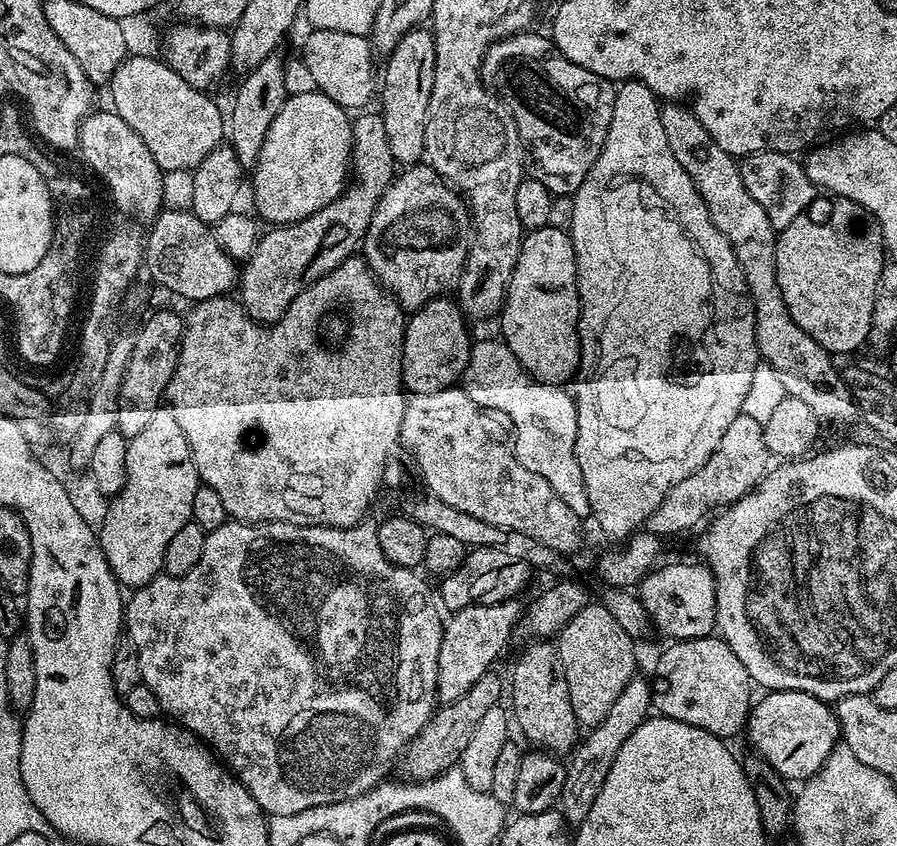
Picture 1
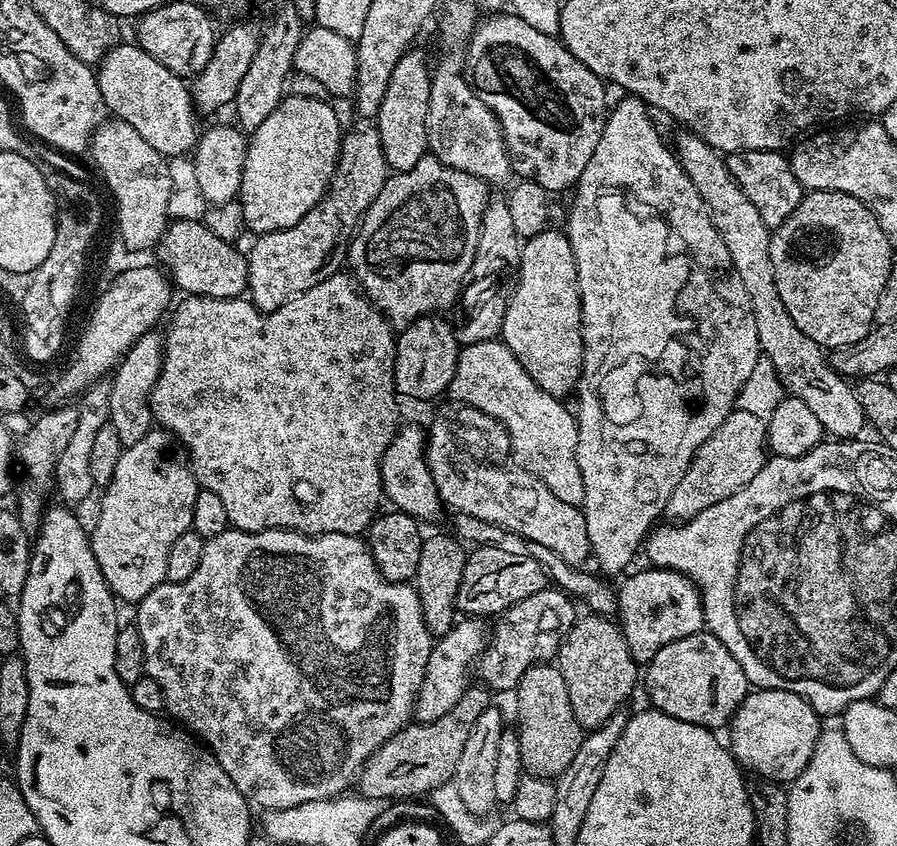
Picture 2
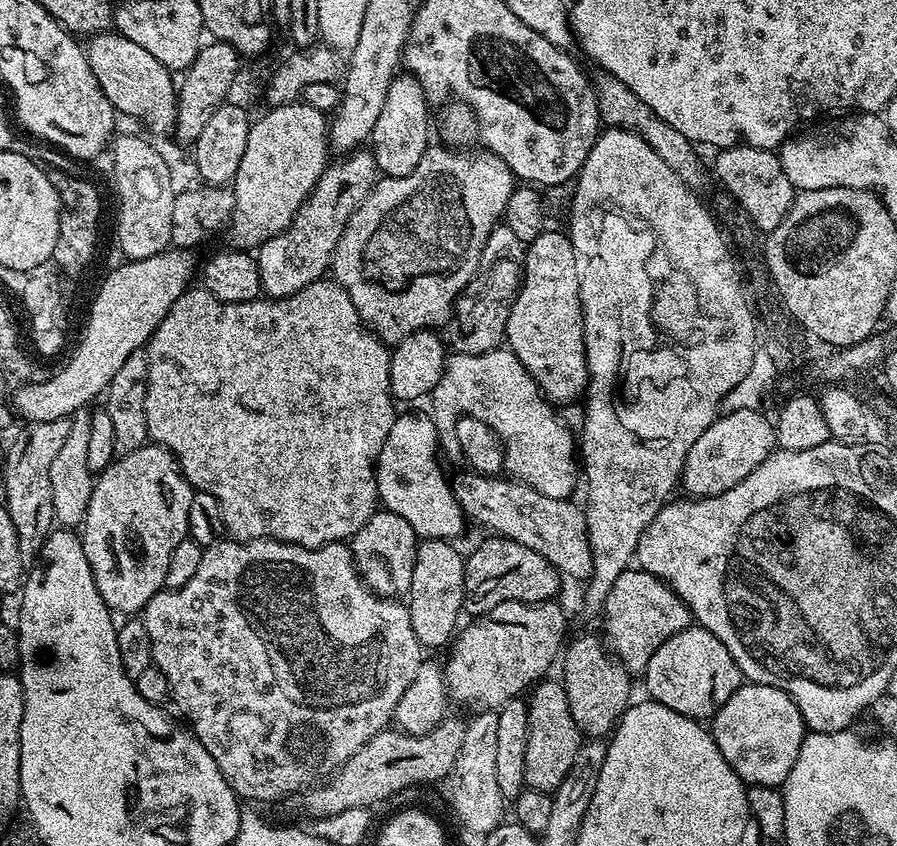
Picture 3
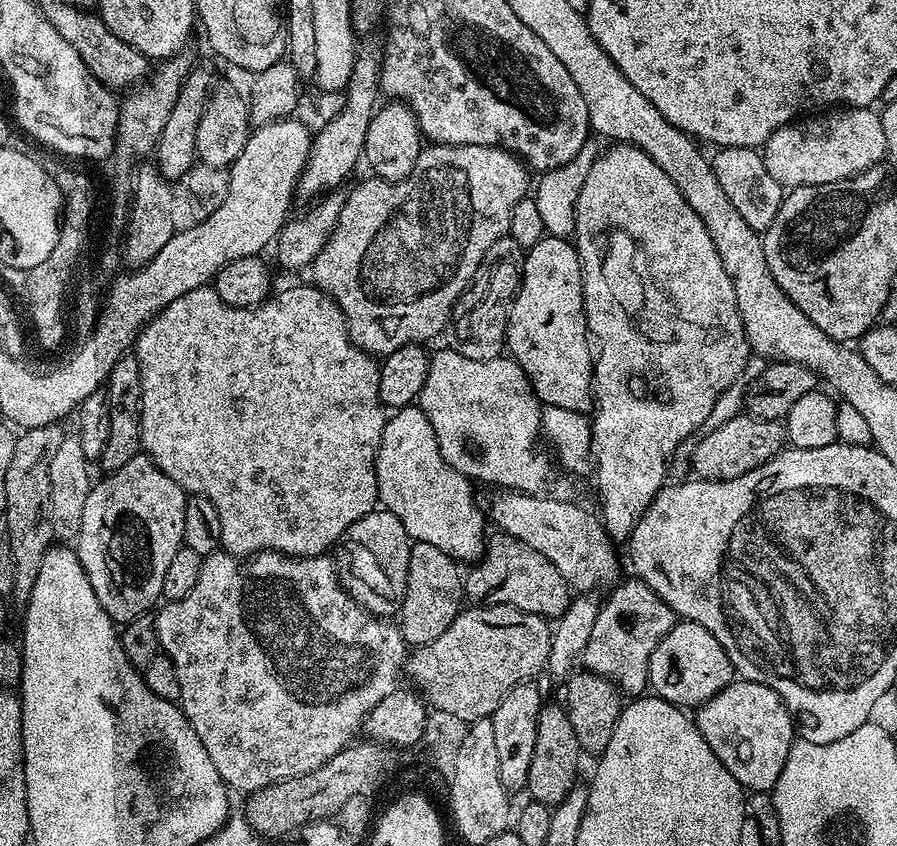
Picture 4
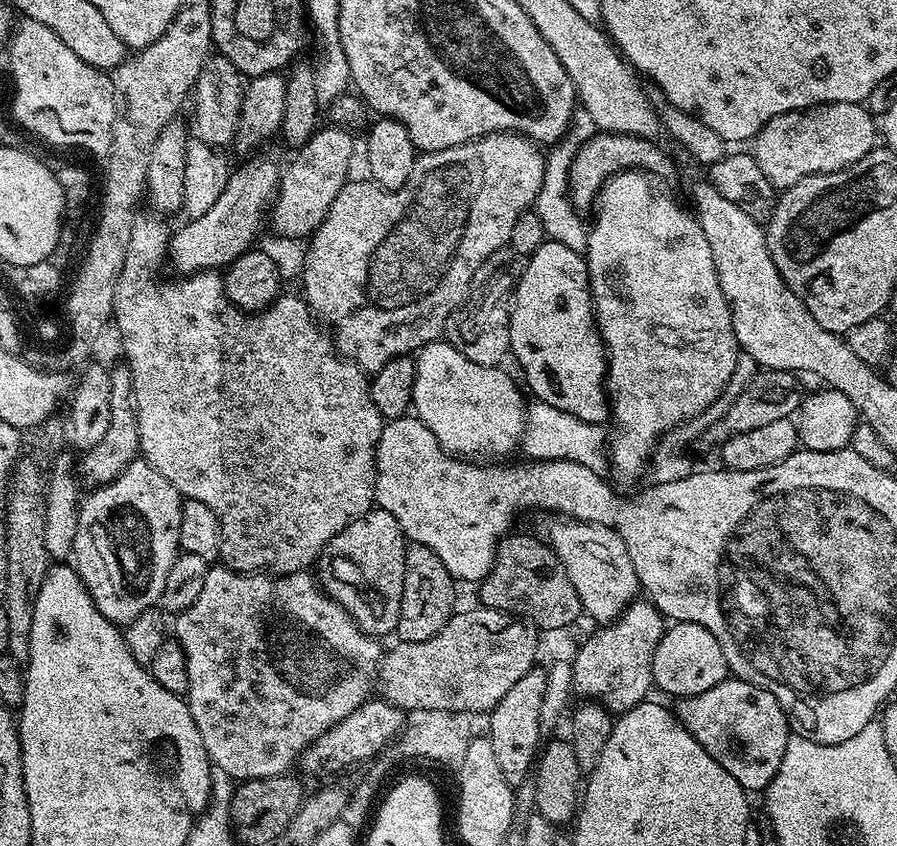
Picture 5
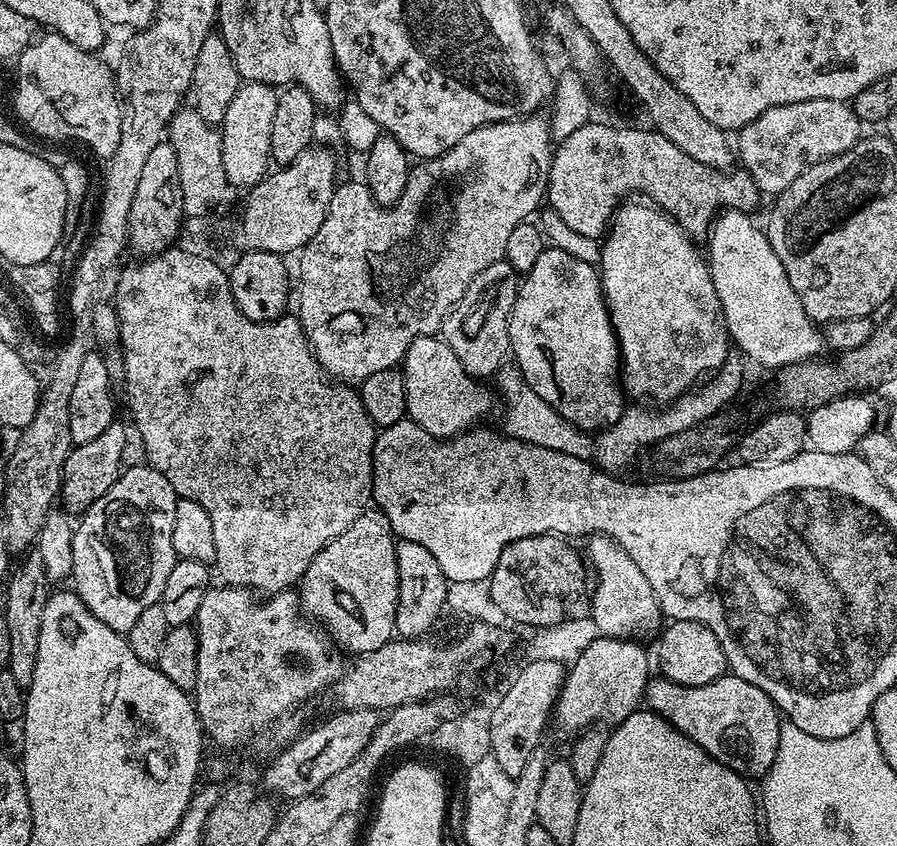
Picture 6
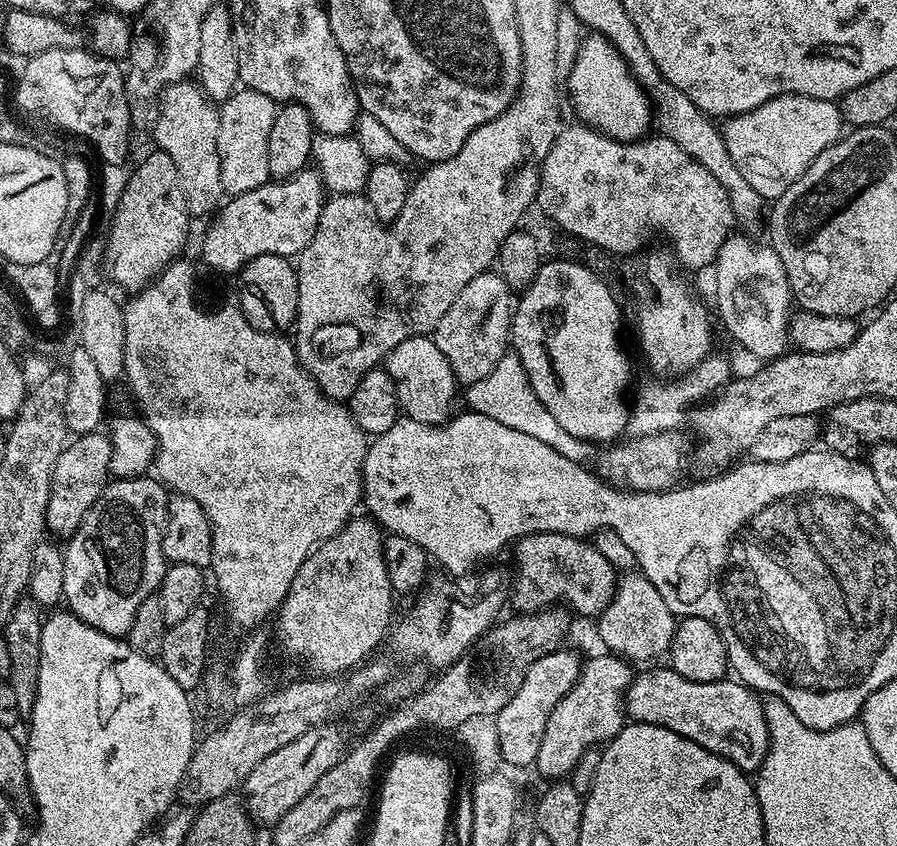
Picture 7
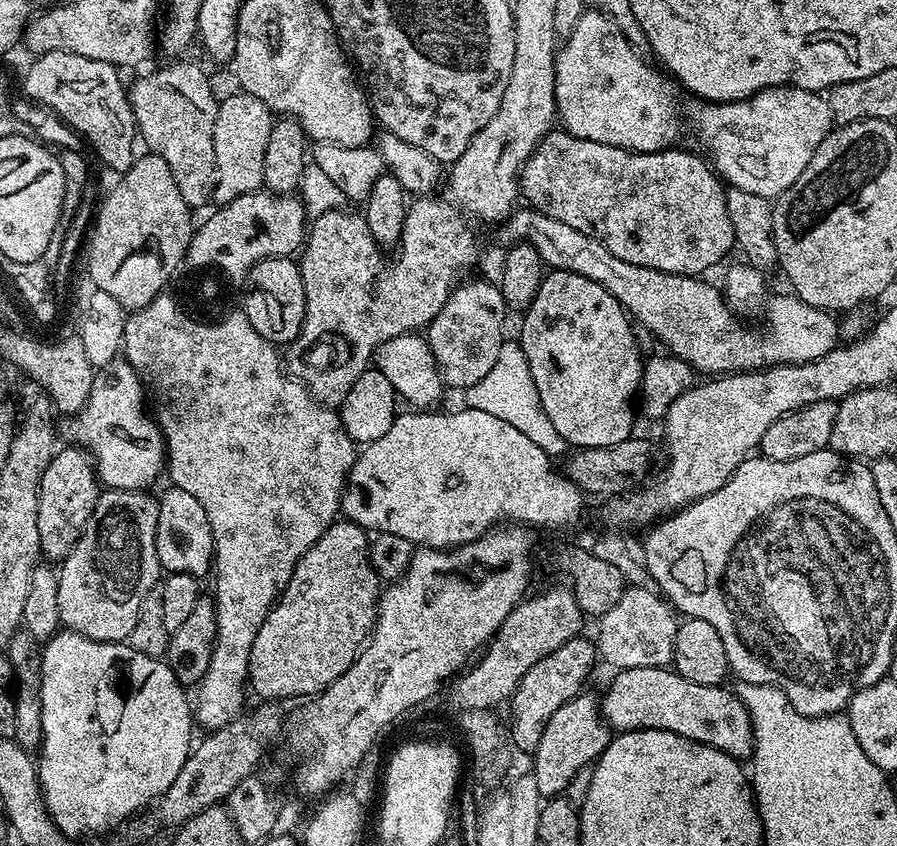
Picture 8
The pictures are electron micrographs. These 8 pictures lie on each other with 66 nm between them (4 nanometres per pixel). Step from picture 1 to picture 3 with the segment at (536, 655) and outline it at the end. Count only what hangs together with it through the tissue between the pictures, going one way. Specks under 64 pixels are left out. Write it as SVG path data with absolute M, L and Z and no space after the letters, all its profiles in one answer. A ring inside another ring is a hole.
M545 678L527 693L528 706L528 737L526 738L526 774L525 785L533 792L553 793L558 786L562 786L562 778L570 774L576 764L578 750L582 743L582 733L574 722L574 714L570 714L570 702L566 698L566 690L559 679Z

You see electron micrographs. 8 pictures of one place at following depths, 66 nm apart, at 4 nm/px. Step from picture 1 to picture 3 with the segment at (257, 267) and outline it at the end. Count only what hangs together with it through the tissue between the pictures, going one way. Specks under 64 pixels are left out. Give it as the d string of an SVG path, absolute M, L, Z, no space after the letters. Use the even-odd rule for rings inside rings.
M357 150L341 155L337 160L340 160L337 164L335 161L325 168L290 226L260 245L255 253L260 287L265 297L294 294L329 271L338 238L342 238L342 230L346 230L346 222L350 222L354 210L358 210L376 184L378 169L371 151Z

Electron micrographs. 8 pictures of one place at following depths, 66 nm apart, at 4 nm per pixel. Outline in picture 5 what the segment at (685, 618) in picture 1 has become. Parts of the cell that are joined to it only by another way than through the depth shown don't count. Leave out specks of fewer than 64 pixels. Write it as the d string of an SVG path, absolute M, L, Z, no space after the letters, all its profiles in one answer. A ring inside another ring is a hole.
M637 598L618 619L597 627L584 640L572 662L572 691L588 702L599 702L613 714L643 704L653 691L654 650L666 627L665 617L647 598Z

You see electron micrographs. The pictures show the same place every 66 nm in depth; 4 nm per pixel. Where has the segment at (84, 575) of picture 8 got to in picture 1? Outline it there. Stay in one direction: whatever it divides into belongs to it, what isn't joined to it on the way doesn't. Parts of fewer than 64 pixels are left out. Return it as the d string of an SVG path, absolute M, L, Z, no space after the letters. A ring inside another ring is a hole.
M167 406L157 408L150 414L149 424L128 440L124 489L111 497L105 522L98 529L106 562L116 581L125 589L138 589L161 575L166 546L170 546L170 538L174 538L174 534L178 534L178 530L191 521L194 494L200 485L200 475L196 473L192 451L186 442L186 434L182 434L182 426L178 426L178 418L174 418L171 408Z

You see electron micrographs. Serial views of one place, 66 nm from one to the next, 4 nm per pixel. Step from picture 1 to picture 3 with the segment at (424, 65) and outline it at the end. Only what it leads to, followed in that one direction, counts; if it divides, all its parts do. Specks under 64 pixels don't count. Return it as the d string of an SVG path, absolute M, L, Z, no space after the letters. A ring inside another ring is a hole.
M397 74L390 82L390 90L386 90L386 103L378 113L378 122L374 122L370 137L372 157L384 176L405 176L422 162L422 154L430 147L428 111L430 105L420 83L410 74Z

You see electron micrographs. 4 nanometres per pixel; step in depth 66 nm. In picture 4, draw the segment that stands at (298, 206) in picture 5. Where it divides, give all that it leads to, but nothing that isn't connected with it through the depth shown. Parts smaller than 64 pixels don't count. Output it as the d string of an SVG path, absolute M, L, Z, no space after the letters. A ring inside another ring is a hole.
M361 51L357 55L354 62L354 70L352 71L351 81L346 89L348 97L346 98L346 106L342 106L342 114L338 114L338 118L333 120L325 120L319 126L320 133L317 131L312 138L312 149L308 155L308 164L304 167L304 173L300 176L300 181L296 183L297 193L302 197L312 196L311 198L319 197L321 194L333 191L340 186L340 183L351 174L356 168L356 163L361 163L364 155L364 143L366 142L366 130L370 130L370 122L374 118L378 101L381 99L382 93L380 91L380 69L382 67L381 61L376 60L370 53Z

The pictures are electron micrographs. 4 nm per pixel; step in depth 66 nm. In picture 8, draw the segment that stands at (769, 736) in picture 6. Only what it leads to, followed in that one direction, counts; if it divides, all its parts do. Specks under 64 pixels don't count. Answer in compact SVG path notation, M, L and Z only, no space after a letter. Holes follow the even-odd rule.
M671 667L667 668L622 668L615 673L616 677L608 684L604 697L599 697L600 714L605 724L617 733L637 732L647 728L670 730L674 734L682 734L682 738L690 738L694 742L702 742L706 746L714 746L726 754L737 758L748 758L752 754L752 719L746 706L740 701L735 691L715 684L702 686L702 682L690 682L690 678L682 678Z

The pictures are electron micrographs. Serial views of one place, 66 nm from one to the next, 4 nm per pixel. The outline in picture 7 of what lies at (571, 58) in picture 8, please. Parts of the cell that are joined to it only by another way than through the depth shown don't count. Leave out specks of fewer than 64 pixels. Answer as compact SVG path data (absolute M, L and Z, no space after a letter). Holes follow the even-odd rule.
M588 34L581 39L580 49L576 55L576 61L572 69L566 73L566 96L572 99L572 108L576 111L577 121L583 122L587 127L603 132L611 140L631 142L649 135L654 124L654 109L652 101L644 93L644 87L632 77L632 72L626 66L622 54L604 36Z

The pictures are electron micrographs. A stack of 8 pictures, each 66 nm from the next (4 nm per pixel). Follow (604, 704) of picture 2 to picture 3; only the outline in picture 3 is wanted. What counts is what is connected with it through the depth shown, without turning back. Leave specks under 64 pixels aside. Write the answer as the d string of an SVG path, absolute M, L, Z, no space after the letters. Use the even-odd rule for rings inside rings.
M580 636L573 644L571 641L562 656L562 683L570 702L570 714L574 714L574 722L588 738L607 737L634 700L633 677L619 660L609 655L605 641L596 636Z

